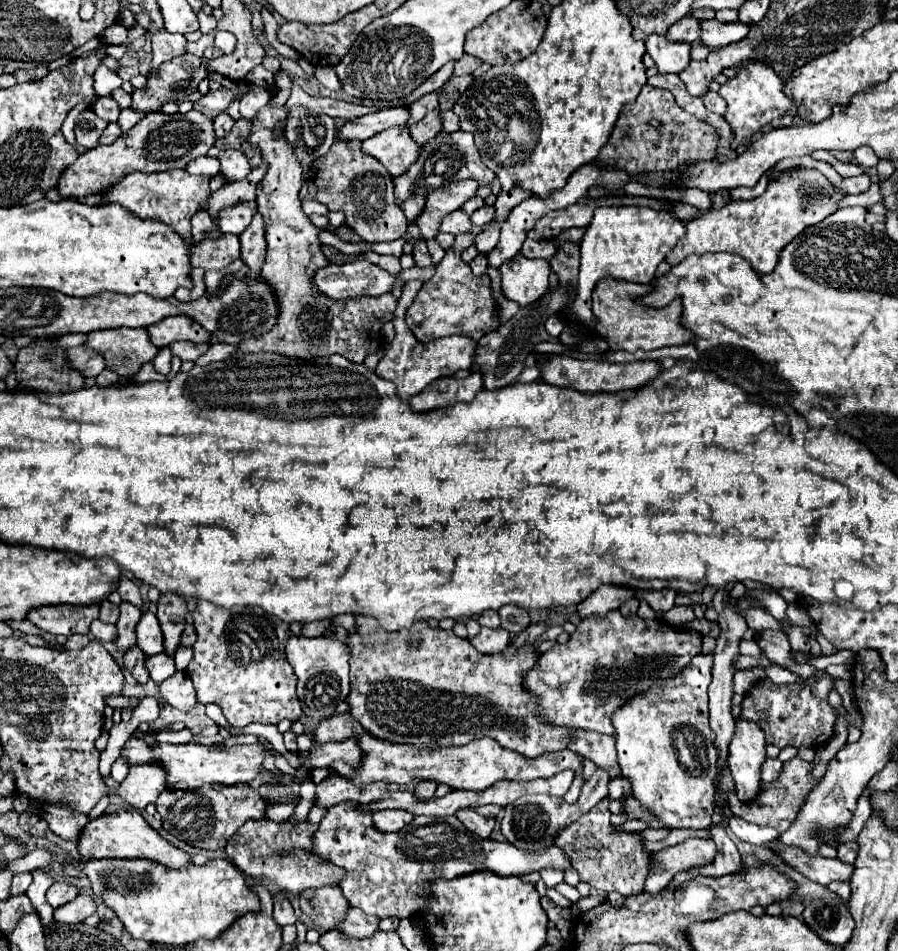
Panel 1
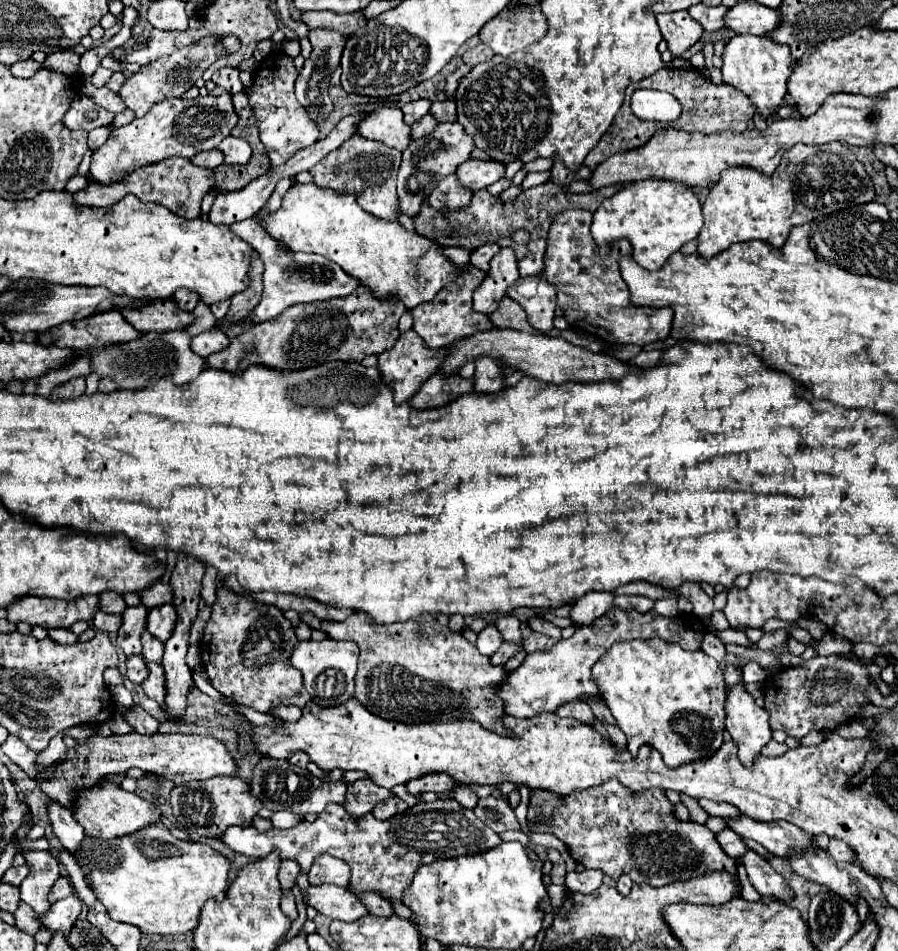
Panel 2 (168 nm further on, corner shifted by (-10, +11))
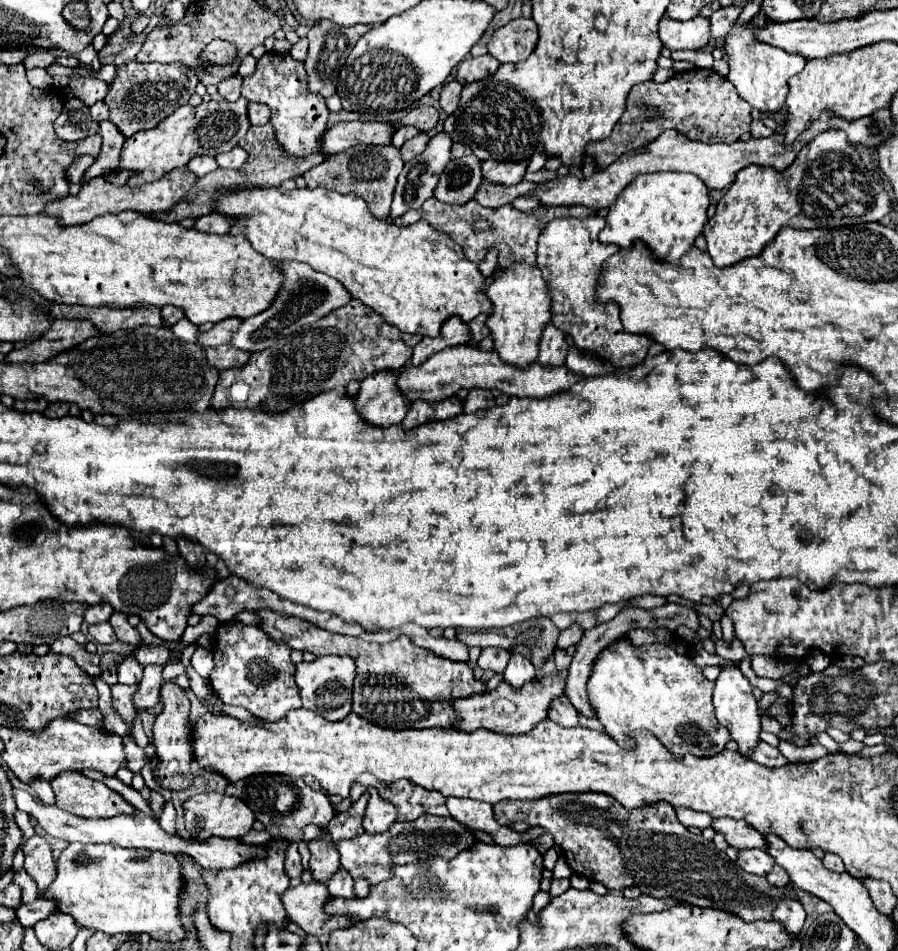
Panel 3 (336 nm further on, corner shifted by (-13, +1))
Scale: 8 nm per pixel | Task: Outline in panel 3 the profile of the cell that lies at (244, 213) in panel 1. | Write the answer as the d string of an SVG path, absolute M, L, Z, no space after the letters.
M208 213L204 217L198 219L196 227L198 231L206 231L206 233L218 233L218 235L224 235L230 231L230 227L236 223L238 219L232 217L232 215L222 215L222 213Z

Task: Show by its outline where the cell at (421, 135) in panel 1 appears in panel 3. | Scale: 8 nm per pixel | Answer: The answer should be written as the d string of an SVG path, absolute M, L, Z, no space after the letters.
M418 133L416 137L408 139L408 141L402 145L402 149L400 149L400 153L402 153L402 159L408 163L412 157L420 155L420 153L424 151L424 147L428 145L428 141L430 141L428 133Z

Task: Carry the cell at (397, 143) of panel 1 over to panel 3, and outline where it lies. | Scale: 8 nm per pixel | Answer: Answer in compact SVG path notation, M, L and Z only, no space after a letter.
M350 121L336 123L322 137L322 153L334 155L346 151L354 145L390 145L392 143L392 123L382 121Z

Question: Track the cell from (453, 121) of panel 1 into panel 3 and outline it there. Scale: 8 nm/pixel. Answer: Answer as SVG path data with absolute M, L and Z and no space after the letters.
M420 105L420 107L414 107L406 117L402 117L400 121L394 123L394 129L402 127L402 125L414 125L416 129L420 131L430 131L438 125L438 109L430 107L430 105Z

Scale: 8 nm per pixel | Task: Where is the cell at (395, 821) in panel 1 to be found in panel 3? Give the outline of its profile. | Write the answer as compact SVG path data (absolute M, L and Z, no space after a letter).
M376 791L372 793L368 807L366 807L366 817L364 817L364 831L368 833L384 833L390 829L390 825L396 821L396 807L382 799Z

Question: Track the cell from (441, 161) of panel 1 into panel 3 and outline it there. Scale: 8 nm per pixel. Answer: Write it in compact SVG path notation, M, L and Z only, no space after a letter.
M440 131L440 133L436 133L436 135L430 139L430 143L426 145L426 149L424 149L420 155L416 155L412 161L408 161L408 163L404 165L404 169L402 169L402 173L400 173L400 177L398 177L396 191L394 191L392 213L390 213L392 219L400 217L402 213L406 213L406 211L410 211L410 209L420 209L422 203L434 195L434 189L436 189L436 185L438 185L438 179L440 179L440 175L444 173L446 165L448 165L450 159L452 159L452 151L450 151L450 149L452 149L452 139L448 137L448 133Z

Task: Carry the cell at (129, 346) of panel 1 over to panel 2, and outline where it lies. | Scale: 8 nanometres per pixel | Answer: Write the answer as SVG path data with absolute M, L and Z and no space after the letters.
M103 311L97 315L89 315L81 321L61 323L61 327L37 335L35 343L87 349L87 347L127 343L135 337L141 337L141 333L133 325L129 325L119 311Z

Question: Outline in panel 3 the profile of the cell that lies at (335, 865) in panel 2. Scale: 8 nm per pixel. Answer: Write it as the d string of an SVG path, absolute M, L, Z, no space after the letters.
M314 839L308 843L312 859L310 859L310 871L316 883L328 883L332 875L336 875L342 865L340 865L340 855L336 855L336 849L328 849L328 845L320 845L320 839Z

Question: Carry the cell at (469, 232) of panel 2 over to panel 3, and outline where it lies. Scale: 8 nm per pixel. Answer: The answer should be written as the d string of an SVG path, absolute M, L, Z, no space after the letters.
M430 199L422 205L418 211L406 211L402 217L398 217L394 223L396 225L414 225L416 221L426 221L432 229L446 233L454 243L458 243L464 251L464 255L472 263L480 263L490 247L496 247L500 251L500 269L510 269L512 261L514 263L528 263L536 265L536 237L540 231L554 219L564 219L564 217L590 217L596 215L596 211L588 207L566 207L566 205L542 205L530 213L520 213L512 205L502 205L498 209L488 209L482 207L476 199L470 199L466 205L446 205L440 203L438 199Z

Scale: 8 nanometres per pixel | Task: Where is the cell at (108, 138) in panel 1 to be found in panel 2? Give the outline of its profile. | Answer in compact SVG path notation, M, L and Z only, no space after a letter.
M101 127L101 129L93 129L91 133L89 133L89 149L91 151L95 151L95 149L99 149L105 141L107 141L107 137L109 137L109 133L111 133L111 129L109 127Z

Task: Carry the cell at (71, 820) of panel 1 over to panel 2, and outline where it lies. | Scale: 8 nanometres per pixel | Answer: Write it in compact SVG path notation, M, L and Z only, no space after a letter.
M93 725L93 735L85 743L75 741L73 747L67 747L65 759L57 761L55 773L41 781L39 781L39 775L47 767L39 767L39 763L37 763L39 753L29 751L29 747L25 747L25 743L21 743L21 739L17 739L17 735L9 735L1 749L13 763L17 763L27 773L29 779L33 779L39 785L39 789L43 793L47 793L47 797L59 801L67 809L73 807L73 797L75 797L77 789L95 785L97 779L107 777L107 775L123 775L131 767L139 767L145 773L163 775L163 777L171 779L175 785L183 785L189 781L205 781L215 775L235 775L235 771L237 771L233 757L229 755L225 745L213 737L181 735L181 733L179 735L129 733L129 735L103 737L99 731L101 731L101 727Z

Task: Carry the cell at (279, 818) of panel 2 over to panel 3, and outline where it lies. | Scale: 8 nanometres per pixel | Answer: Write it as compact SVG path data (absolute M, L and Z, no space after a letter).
M250 831L246 837L242 837L244 843L250 843L250 845L260 845L260 843L268 843L272 839L272 835L268 831Z

